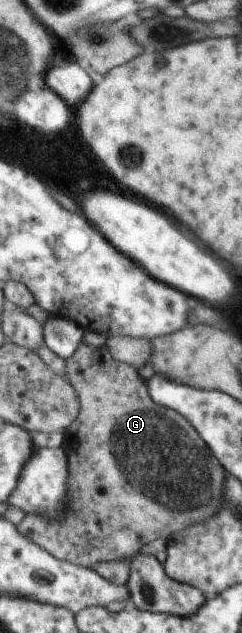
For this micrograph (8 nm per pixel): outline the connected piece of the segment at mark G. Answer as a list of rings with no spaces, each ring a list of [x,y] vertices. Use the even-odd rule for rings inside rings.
[[[84,343],[66,362],[69,381],[82,400],[78,419],[69,428],[63,445],[69,460],[70,477],[66,494],[72,494],[72,510],[68,508],[62,520],[60,516],[50,518],[26,514],[17,523],[22,536],[28,536],[60,560],[92,569],[98,562],[120,558],[120,538],[124,544],[130,544],[132,540],[134,548],[136,538],[142,542],[158,538],[167,542],[186,529],[204,526],[204,522],[222,510],[222,504],[226,502],[226,468],[197,428],[184,416],[152,400],[147,383],[142,382],[142,376],[134,366],[118,362],[107,346],[94,348]]]

